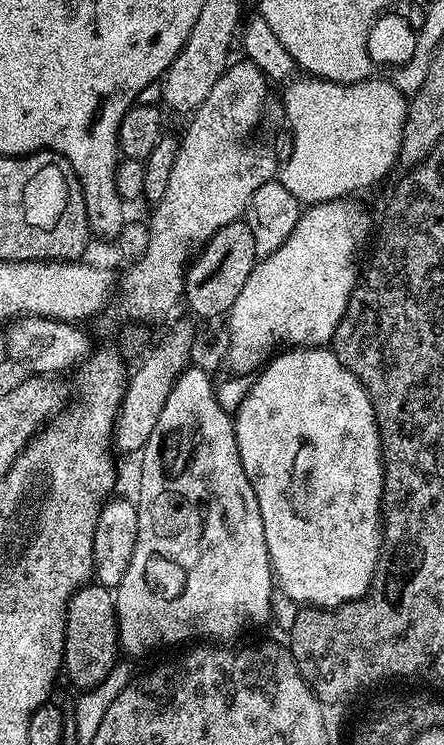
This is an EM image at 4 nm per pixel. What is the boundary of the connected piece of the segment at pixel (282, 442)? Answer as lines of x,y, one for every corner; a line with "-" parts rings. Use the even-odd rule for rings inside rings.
301,346
298,348
288,348
275,353
259,369
258,375
251,381
248,393
239,408
234,413
234,423
236,426
236,441
238,442
238,454
242,462
242,470
246,470
246,478
250,482
250,486
254,486
254,498
258,498
258,510
262,514
262,530
266,534
266,550
268,557
272,563
272,575
275,583
278,585
279,591
286,598
290,598
298,606
307,606
310,608
337,608
351,600
360,600
363,596
367,596
369,588
372,586
373,580
376,578
376,570
382,563
382,545
384,543
384,534
382,531
382,505
384,503
384,449
380,447
380,430
376,425
376,415
374,414
374,406
370,402
370,398
366,394
366,390
362,386
362,382
358,382
358,378
350,370
346,370
346,366
342,366
342,362
338,362
335,352
328,346

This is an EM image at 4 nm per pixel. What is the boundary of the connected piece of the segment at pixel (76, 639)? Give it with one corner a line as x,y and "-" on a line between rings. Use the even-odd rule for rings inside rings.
89,582
82,585
77,592
68,599
68,613
64,615
66,618
66,626
64,627
64,666
62,669
63,675
66,677
68,675
68,680
73,684
74,687
78,688
77,690
90,689
92,687
98,686
108,674
110,670
115,666
118,661
118,655
121,651
120,639
118,638
118,626
116,625
116,597
114,595
113,589
107,588
106,586
97,583

